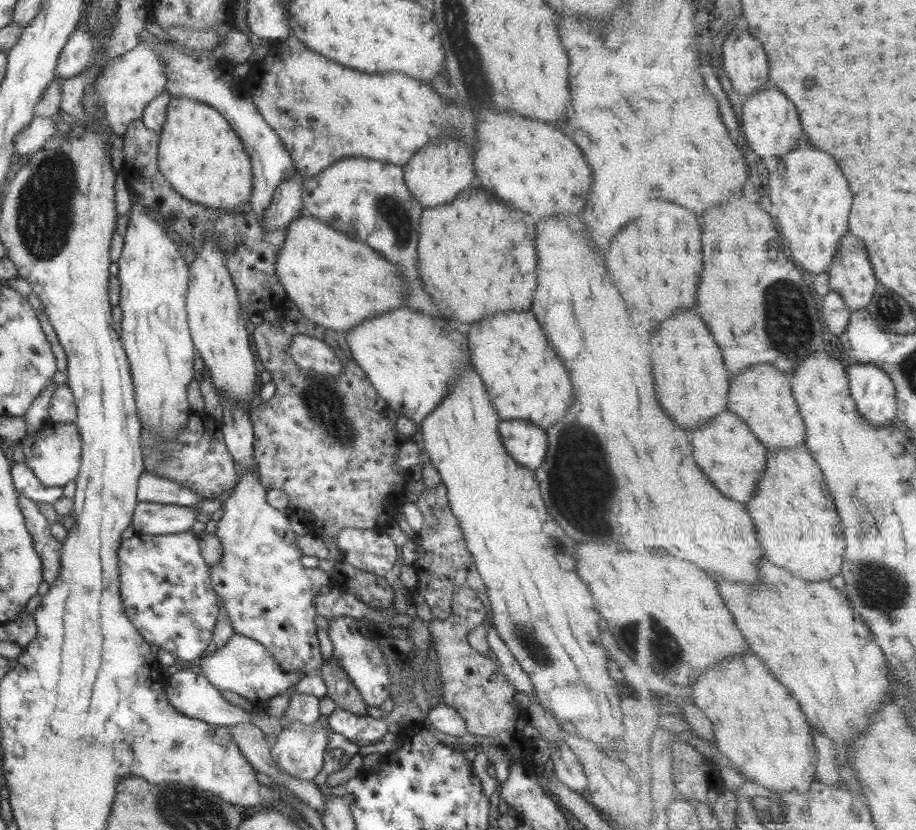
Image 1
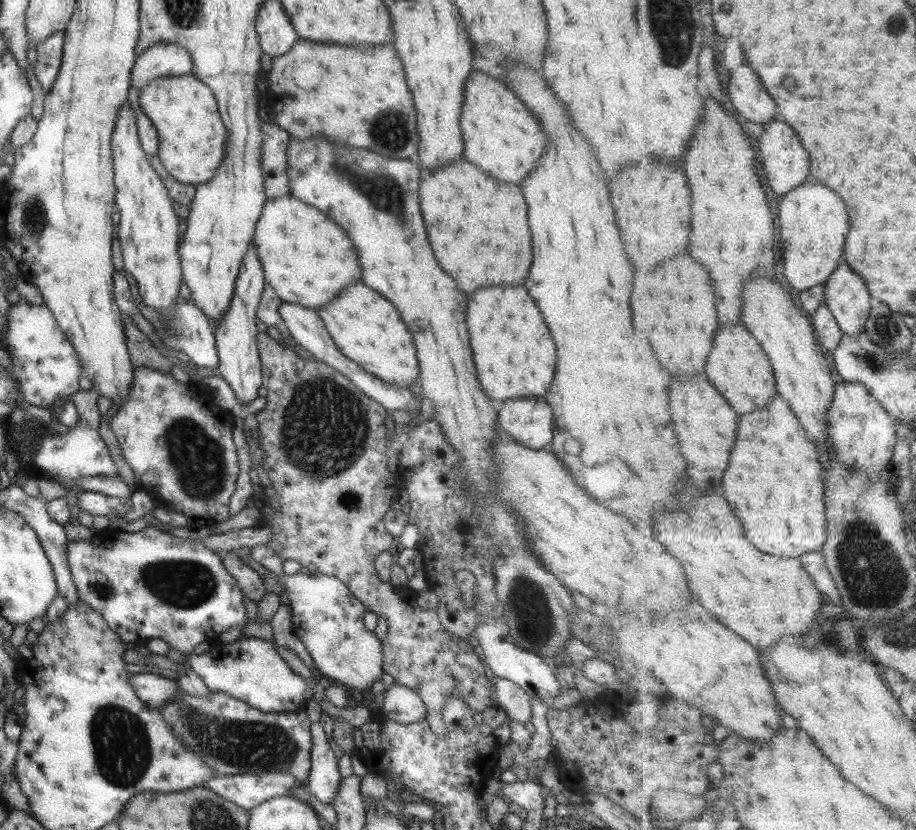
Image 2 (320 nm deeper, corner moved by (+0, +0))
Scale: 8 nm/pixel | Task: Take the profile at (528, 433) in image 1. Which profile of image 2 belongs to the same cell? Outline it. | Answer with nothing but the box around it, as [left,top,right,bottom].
[496,397,552,449]

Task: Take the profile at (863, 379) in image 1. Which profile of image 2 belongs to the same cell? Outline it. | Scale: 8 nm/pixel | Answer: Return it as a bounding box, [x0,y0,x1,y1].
[828,381,898,474]

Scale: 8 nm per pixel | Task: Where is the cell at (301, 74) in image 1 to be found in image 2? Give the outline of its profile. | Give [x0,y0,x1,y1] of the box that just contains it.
[268,38,419,160]

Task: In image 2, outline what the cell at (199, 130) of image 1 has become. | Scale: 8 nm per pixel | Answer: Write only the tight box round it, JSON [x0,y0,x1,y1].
[138,73,227,186]

